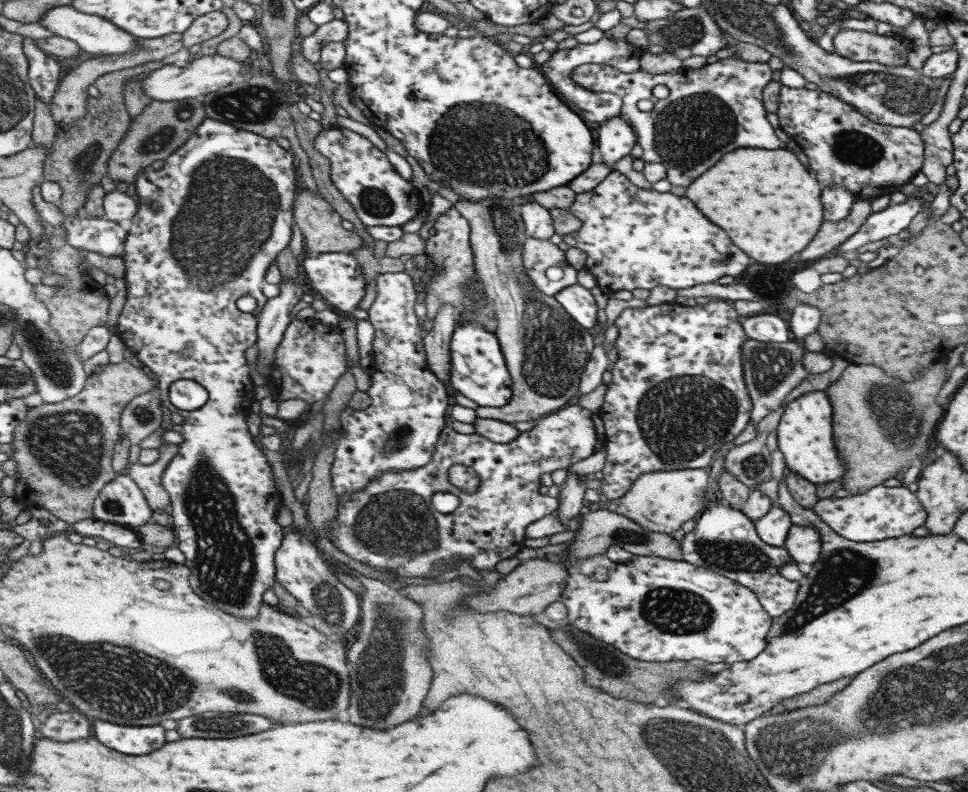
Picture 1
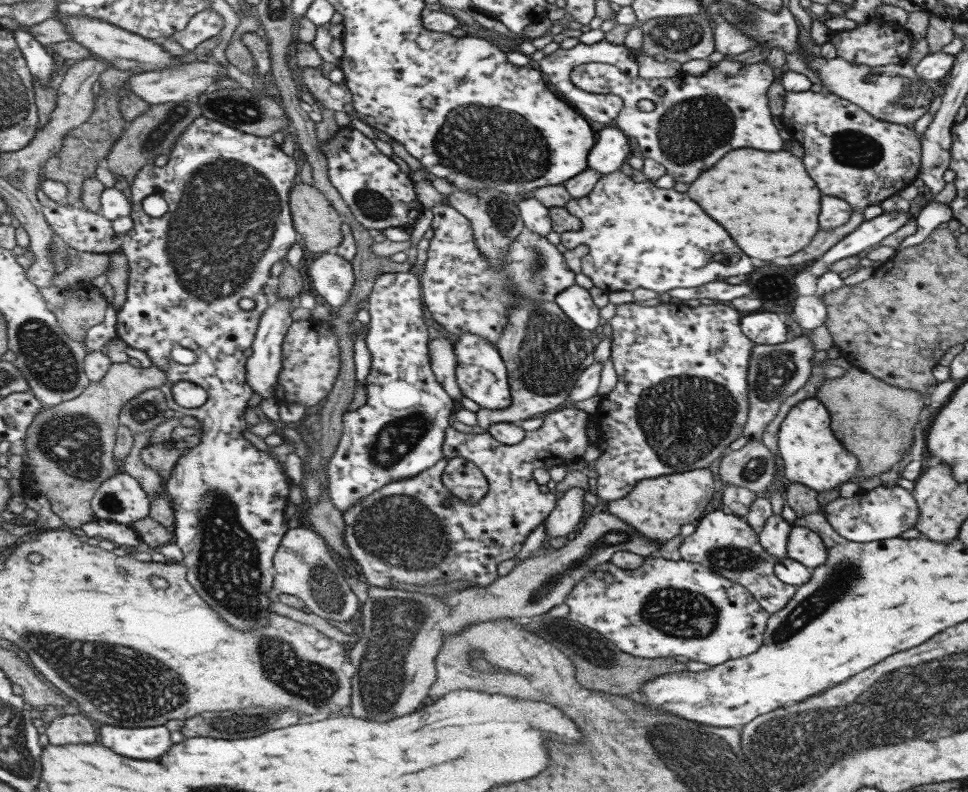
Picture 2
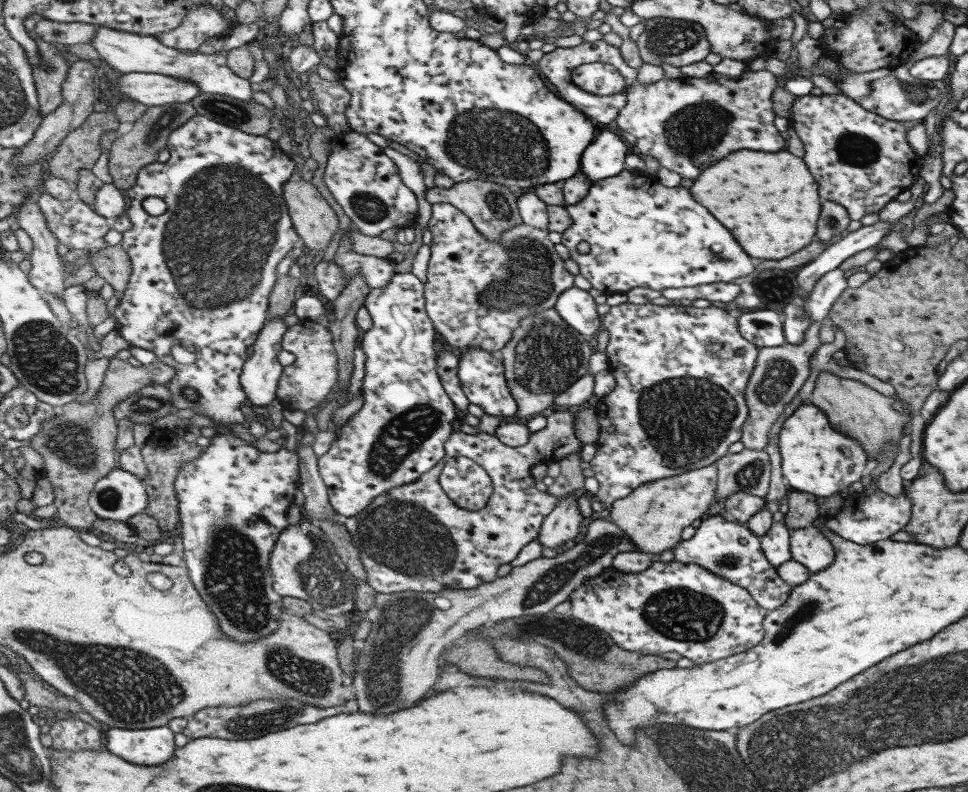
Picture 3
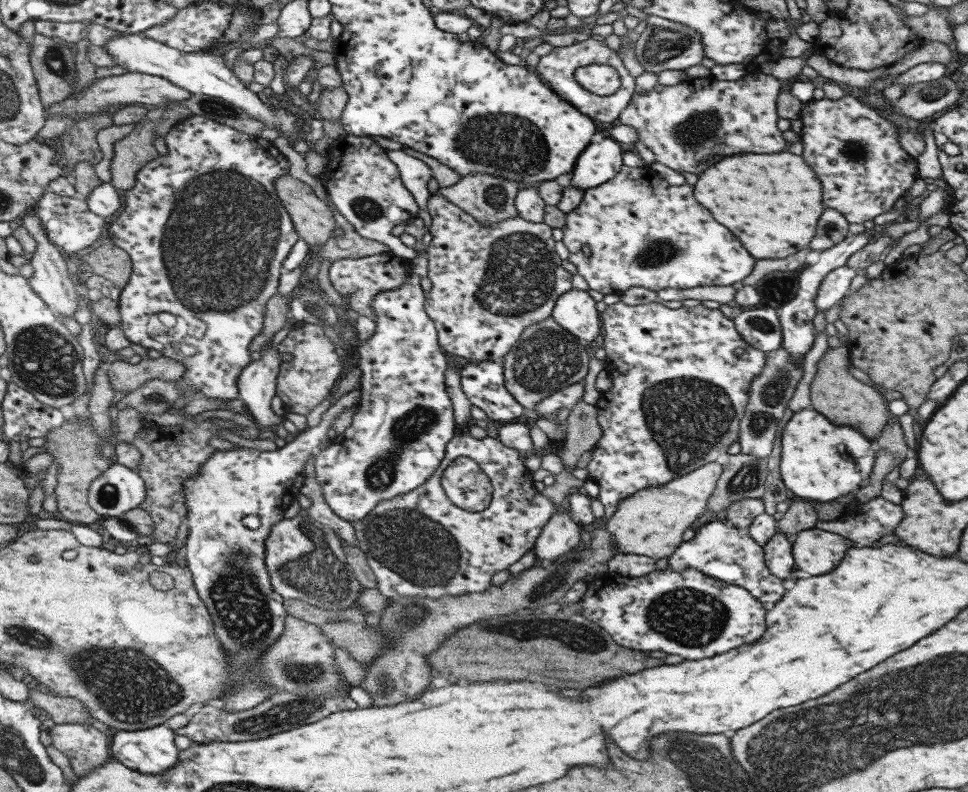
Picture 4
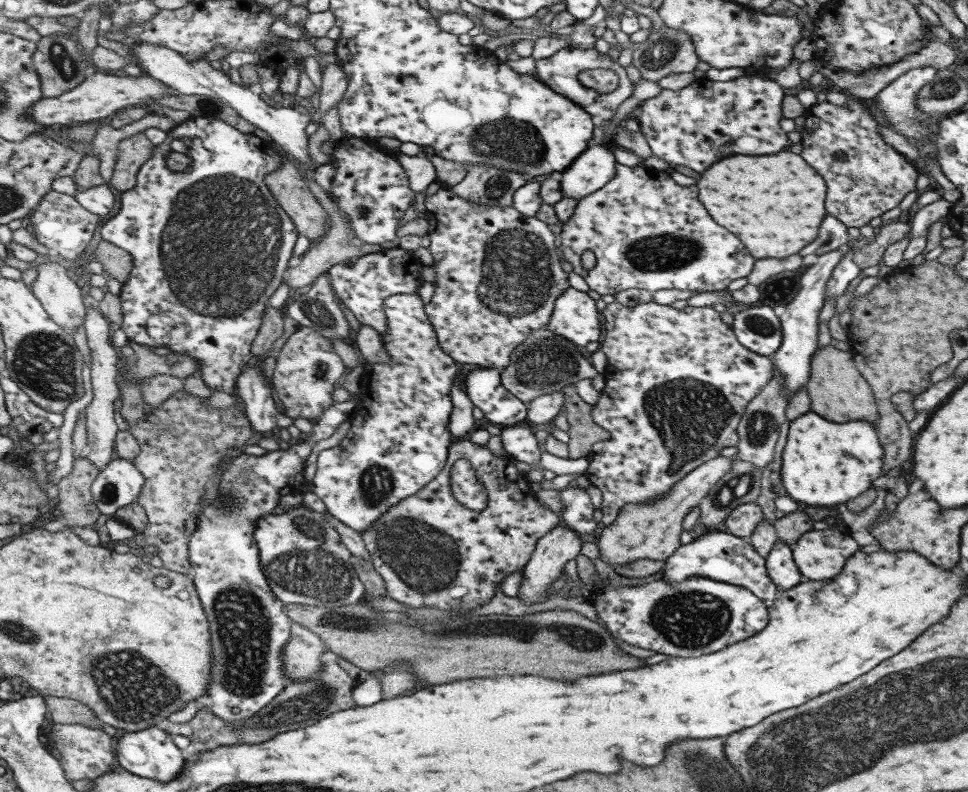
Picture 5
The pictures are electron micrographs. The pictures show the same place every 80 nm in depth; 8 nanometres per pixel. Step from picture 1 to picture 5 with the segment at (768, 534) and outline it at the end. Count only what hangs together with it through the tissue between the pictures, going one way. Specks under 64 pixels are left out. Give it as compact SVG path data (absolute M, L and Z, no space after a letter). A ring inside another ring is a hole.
M779 540L773 543L764 558L767 576L778 589L788 589L803 580L802 574L795 566L790 547Z

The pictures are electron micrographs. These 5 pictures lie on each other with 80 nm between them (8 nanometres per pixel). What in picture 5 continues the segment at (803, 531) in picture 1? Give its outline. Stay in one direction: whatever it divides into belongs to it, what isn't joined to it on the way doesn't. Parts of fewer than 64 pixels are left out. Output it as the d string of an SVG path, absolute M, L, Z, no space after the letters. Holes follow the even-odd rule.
M841 528L809 529L790 547L803 579L826 581L836 577L859 544Z

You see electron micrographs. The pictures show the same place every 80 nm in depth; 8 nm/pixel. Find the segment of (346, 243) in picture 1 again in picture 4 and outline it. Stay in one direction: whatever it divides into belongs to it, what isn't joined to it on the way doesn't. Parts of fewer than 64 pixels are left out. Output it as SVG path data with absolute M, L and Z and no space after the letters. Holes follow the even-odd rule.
M289 174L275 178L274 187L281 205L287 211L293 228L302 243L311 249L321 246L330 237L335 226L334 216L325 202L315 194L312 186Z

